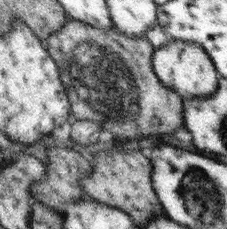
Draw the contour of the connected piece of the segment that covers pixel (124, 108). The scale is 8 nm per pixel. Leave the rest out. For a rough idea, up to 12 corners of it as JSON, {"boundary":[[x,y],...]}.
{"boundary":[[70,19],[48,52],[76,120],[118,145],[174,134],[189,101],[142,35]]}

